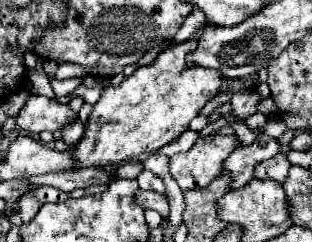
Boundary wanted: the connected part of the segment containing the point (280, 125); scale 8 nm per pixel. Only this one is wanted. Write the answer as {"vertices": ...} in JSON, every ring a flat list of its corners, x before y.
{"vertices":[[268,120,266,126,264,126,264,132,270,134,272,138,280,138,286,130,288,130,288,126,284,122,272,122,272,120]]}

